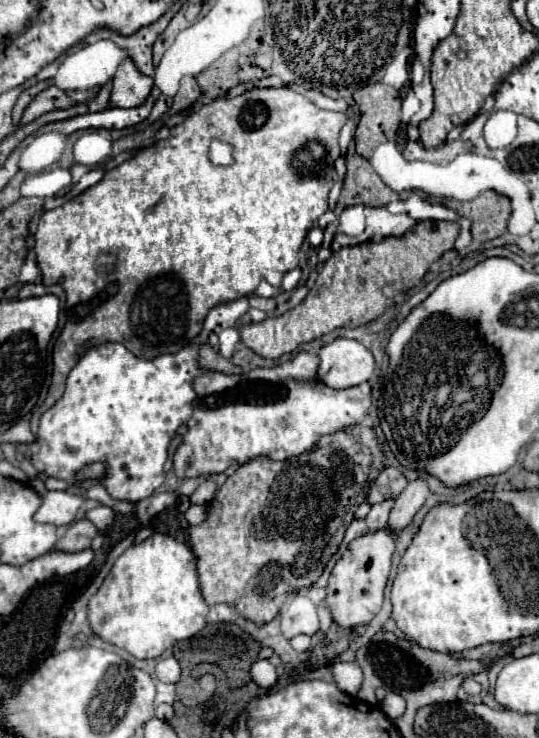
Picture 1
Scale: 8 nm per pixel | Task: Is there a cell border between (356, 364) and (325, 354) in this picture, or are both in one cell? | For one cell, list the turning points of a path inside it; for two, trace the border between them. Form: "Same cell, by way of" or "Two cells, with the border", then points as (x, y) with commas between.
Same cell, by way of (340, 359)

